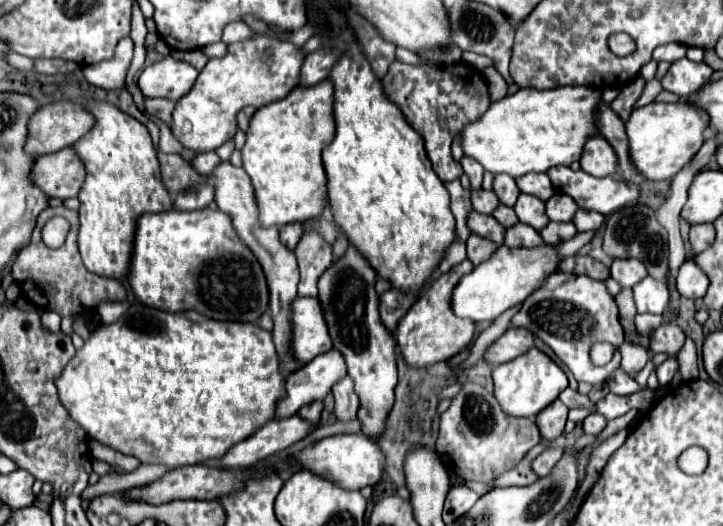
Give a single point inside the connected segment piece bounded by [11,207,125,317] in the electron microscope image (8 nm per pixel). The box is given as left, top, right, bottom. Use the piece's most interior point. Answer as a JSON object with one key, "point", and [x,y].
{"point":[55,279]}

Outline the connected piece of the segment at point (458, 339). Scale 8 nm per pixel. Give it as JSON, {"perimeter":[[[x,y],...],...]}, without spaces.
{"perimeter":[[[469,259],[453,265],[449,273],[443,273],[433,285],[429,285],[421,297],[411,305],[411,309],[401,317],[401,321],[395,327],[395,339],[399,345],[399,351],[409,367],[429,367],[439,361],[447,361],[453,355],[457,355],[463,347],[469,345],[475,333],[473,321],[459,319],[451,313],[451,291],[461,279],[461,275],[469,273],[473,269],[473,263]]]}

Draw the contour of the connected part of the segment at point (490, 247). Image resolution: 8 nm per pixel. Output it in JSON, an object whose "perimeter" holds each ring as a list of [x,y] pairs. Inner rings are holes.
{"perimeter":[[[469,235],[469,239],[467,239],[467,257],[469,257],[475,265],[479,265],[481,261],[489,259],[489,255],[491,255],[495,249],[497,249],[495,243],[491,243],[491,241],[487,241],[487,239],[479,237],[479,235]]]}

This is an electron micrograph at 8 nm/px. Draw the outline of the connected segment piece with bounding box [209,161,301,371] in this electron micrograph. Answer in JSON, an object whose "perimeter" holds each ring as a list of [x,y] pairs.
{"perimeter":[[[221,161],[209,175],[213,187],[215,187],[215,203],[219,205],[219,209],[223,213],[227,213],[233,221],[233,227],[237,231],[237,235],[241,237],[241,241],[253,251],[253,255],[257,257],[257,261],[263,267],[265,279],[267,279],[267,287],[269,287],[269,313],[273,317],[273,341],[279,353],[281,363],[285,365],[287,371],[295,371],[301,365],[297,365],[291,357],[289,357],[289,331],[291,331],[291,303],[297,297],[297,283],[299,283],[299,269],[297,269],[297,259],[293,255],[293,251],[289,251],[285,245],[279,243],[279,229],[277,227],[267,227],[263,229],[257,221],[257,205],[255,205],[255,197],[253,197],[253,187],[251,187],[251,179],[249,175],[241,169],[235,167],[231,161]]]}

